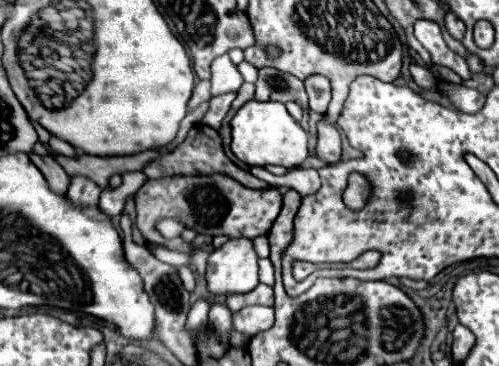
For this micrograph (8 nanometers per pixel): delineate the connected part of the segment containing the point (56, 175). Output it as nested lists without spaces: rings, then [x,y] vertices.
[[[31,152],[29,156],[31,156],[31,162],[33,162],[33,164],[43,172],[43,176],[49,180],[51,190],[57,192],[57,194],[65,194],[67,188],[69,188],[69,180],[71,180],[71,178],[69,178],[67,172],[55,162],[55,158],[53,158],[51,154],[39,156],[39,154],[35,154],[35,152]]]

